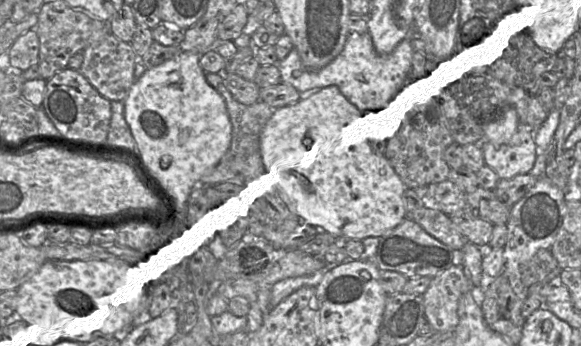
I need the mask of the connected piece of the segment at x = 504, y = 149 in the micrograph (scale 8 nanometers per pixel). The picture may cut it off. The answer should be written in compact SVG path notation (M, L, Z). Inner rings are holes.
M519 123L508 144L494 146L482 140L480 146L485 165L493 169L499 179L529 174L536 160L534 131L524 123Z

